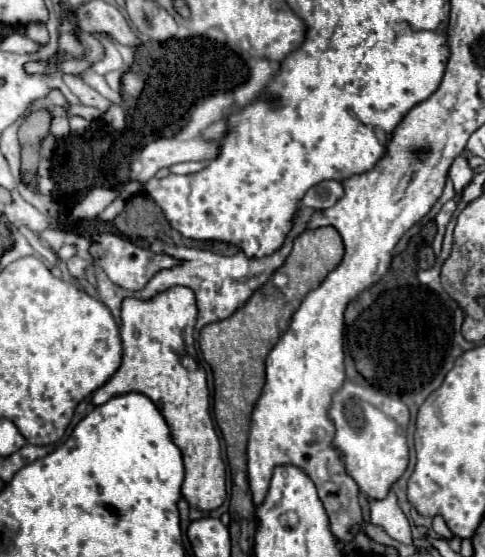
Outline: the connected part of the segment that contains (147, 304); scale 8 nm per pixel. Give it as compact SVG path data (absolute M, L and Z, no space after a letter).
M173 286L157 292L149 300L125 298L121 302L121 342L123 362L105 386L95 390L93 404L125 394L141 392L149 396L167 420L173 442L179 446L185 462L185 480L181 486L183 498L197 510L215 510L227 496L227 474L221 460L219 438L209 414L207 372L189 354L187 339L194 339L197 320L197 298L187 286Z

